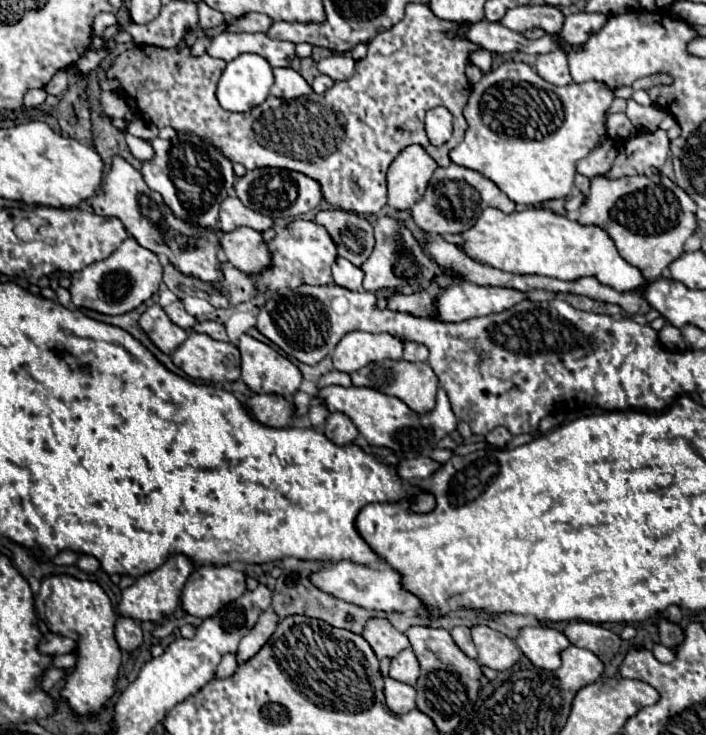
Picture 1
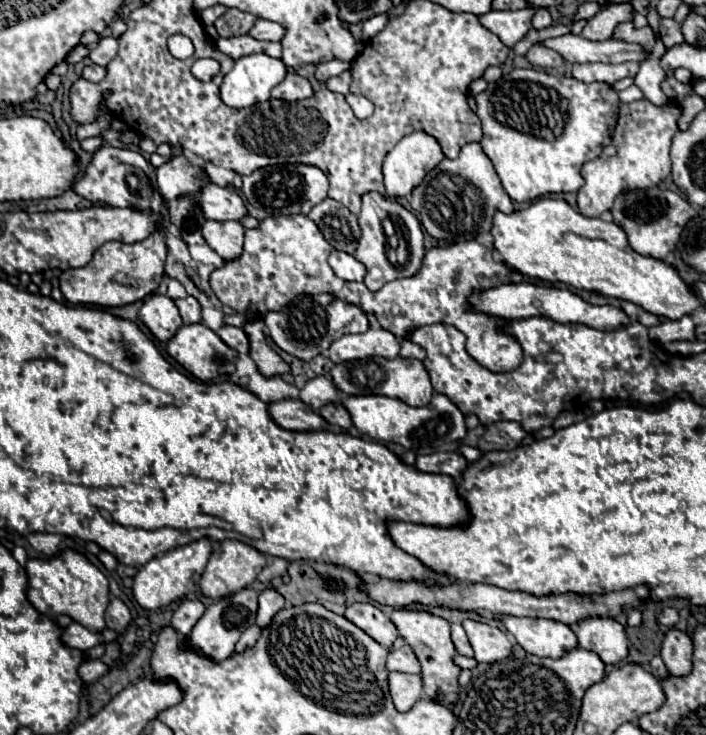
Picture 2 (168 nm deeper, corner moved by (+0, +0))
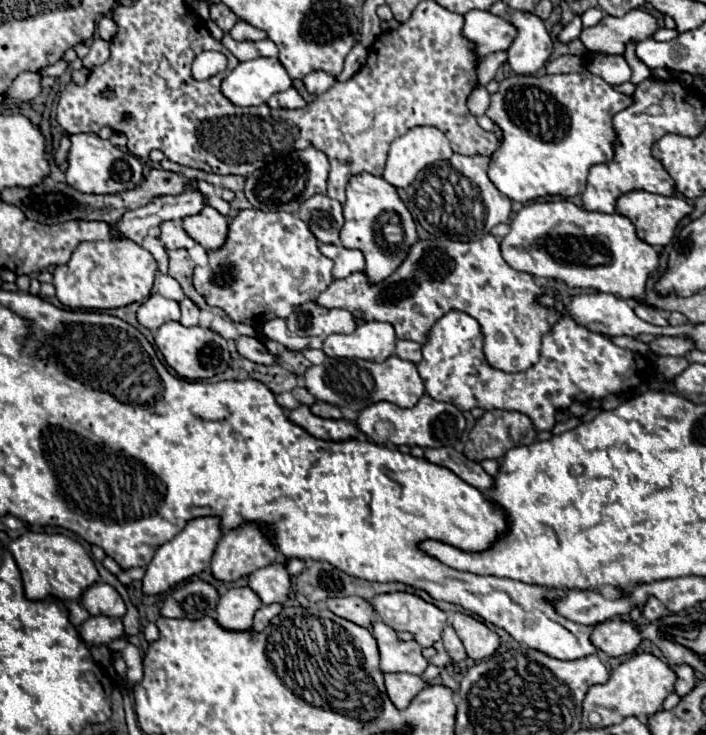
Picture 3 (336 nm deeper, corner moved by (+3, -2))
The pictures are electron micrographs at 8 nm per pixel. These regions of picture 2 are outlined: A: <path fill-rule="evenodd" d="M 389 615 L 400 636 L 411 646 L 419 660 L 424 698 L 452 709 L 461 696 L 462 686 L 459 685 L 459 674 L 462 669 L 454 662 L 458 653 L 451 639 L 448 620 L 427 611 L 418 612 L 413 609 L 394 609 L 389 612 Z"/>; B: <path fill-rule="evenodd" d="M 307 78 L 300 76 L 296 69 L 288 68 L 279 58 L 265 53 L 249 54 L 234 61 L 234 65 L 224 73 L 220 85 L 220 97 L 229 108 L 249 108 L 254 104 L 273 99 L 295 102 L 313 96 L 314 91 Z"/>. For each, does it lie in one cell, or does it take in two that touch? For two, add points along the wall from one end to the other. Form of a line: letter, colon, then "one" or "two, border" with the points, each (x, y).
A: one
B: two, border (288, 68), (281, 81), (270, 91), (271, 96)

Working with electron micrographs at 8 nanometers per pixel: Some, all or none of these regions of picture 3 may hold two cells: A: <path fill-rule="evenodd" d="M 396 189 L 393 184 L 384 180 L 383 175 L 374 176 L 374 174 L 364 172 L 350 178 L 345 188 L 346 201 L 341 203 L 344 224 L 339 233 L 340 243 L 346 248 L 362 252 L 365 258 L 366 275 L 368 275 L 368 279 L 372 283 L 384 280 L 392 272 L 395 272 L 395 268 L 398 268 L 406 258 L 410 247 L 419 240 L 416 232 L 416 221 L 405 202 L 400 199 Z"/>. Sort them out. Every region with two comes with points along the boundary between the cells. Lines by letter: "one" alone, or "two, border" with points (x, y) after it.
A: one

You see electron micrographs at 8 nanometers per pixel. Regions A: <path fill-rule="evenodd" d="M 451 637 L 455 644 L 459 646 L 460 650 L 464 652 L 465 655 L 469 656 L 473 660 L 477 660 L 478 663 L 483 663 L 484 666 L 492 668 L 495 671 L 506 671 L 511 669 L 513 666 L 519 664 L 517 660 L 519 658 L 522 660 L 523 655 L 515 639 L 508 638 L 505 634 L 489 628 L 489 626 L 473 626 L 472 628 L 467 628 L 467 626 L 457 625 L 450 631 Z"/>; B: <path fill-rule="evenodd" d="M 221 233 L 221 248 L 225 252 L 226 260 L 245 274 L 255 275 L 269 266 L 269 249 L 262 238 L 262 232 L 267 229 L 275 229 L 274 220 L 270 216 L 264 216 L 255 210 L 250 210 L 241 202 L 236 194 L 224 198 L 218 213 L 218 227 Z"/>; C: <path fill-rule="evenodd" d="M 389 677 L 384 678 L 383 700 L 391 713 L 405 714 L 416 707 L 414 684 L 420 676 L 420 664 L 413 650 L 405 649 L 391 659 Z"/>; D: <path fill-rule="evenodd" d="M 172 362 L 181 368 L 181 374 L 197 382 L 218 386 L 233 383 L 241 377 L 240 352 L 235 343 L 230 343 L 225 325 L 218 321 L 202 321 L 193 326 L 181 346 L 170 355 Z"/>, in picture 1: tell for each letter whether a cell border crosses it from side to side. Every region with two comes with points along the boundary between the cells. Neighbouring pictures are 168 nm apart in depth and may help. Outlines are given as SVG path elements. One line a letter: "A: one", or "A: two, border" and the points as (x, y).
A: two, border (470, 628), (469, 631), (476, 650), (477, 659)
B: two, border (222, 232), (230, 231), (239, 226), (248, 226), (260, 233)
C: two, border (389, 677), (401, 681), (413, 686)
D: two, border (192, 331), (207, 333), (215, 339), (229, 342)

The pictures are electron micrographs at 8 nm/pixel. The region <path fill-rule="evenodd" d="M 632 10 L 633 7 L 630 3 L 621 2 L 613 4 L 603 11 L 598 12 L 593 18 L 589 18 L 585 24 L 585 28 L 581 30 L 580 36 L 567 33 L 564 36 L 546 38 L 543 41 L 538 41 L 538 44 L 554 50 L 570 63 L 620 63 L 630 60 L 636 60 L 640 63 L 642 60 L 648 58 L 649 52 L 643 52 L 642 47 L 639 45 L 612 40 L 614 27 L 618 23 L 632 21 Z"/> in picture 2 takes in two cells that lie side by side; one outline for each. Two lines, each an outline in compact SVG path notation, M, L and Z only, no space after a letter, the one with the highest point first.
M630 3L613 4L589 18L580 36L592 41L612 38L614 27L620 22L632 21L633 7Z
M572 33L546 38L538 41L538 44L554 50L570 63L620 63L630 60L640 63L649 55L649 52L643 52L639 45L613 41L612 38L592 41Z

